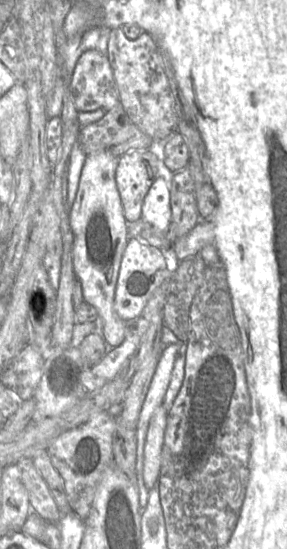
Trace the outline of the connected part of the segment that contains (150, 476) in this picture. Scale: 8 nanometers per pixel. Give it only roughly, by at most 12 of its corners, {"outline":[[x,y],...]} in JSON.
{"outline":[[168,411],[152,415],[144,445],[143,480],[158,484]]}

